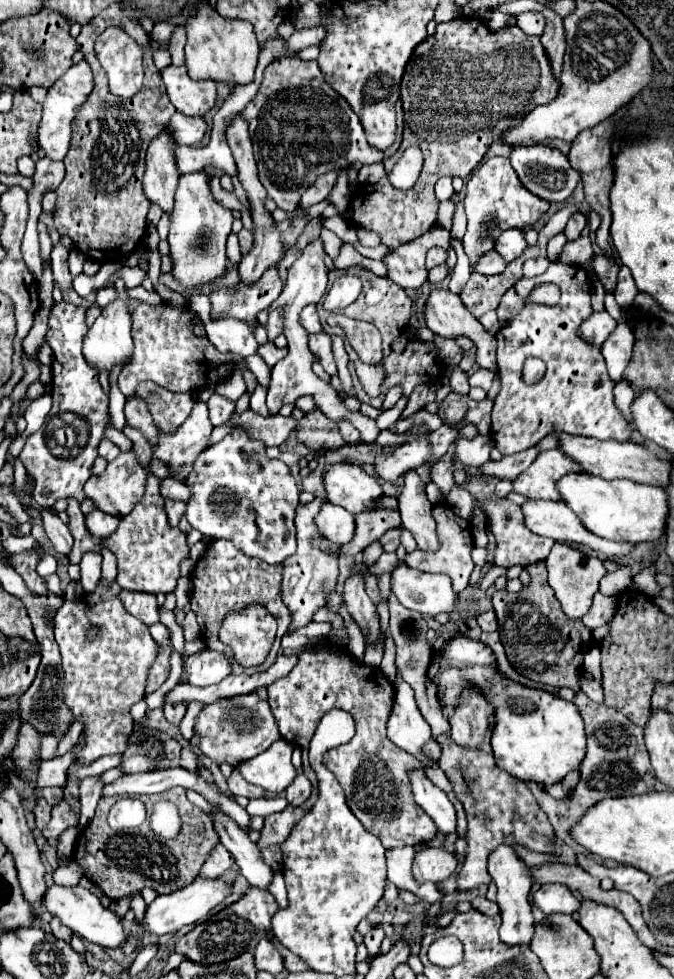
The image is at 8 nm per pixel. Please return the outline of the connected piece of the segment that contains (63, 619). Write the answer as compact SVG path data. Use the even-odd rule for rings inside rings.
M65 600L55 614L55 640L61 648L65 672L65 702L75 714L75 720L85 714L87 744L77 754L81 764L89 764L105 754L121 754L127 748L127 736L135 728L129 708L145 698L145 678L149 666L157 656L159 644L153 640L149 628L133 618L121 600L99 602L87 608L81 602ZM85 626L99 626L95 640L85 638Z

